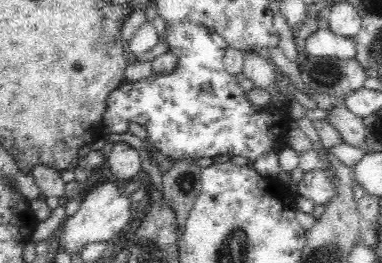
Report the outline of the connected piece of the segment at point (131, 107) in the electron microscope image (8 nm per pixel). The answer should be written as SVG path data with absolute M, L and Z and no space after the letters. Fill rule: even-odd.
M187 22L168 26L163 40L167 41L168 50L178 58L176 69L167 74L152 72L146 79L137 82L124 78L107 97L107 111L103 113L103 131L106 134L126 133L130 123L138 123L149 135L145 143L153 147L149 151L150 155L159 151L173 161L186 158L214 158L216 155L230 154L241 155L254 163L266 151L283 155L286 148L284 133L288 131L291 122L289 107L278 107L272 101L262 109L250 104L246 92L238 85L238 77L230 75L225 70L223 55L229 45L222 36L204 26ZM206 83L210 85L210 91L204 91L202 88Z

